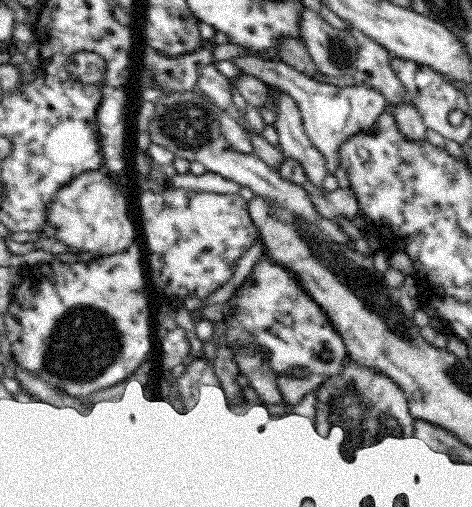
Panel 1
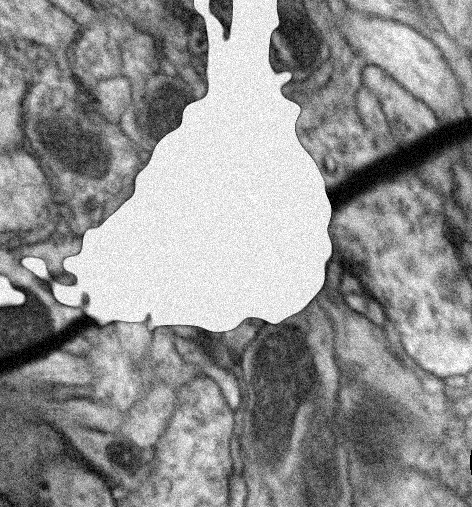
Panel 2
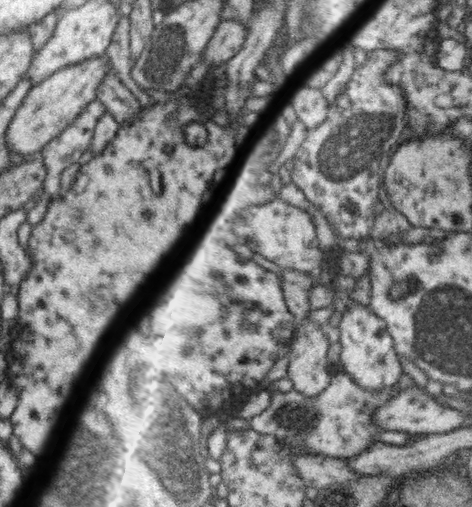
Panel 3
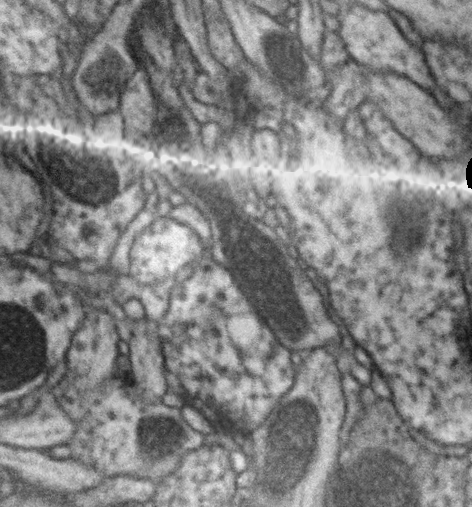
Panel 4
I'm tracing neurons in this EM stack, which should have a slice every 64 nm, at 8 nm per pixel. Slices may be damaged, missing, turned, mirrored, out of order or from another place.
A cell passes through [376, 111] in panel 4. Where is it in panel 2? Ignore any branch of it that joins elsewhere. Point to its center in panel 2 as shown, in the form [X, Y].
[417, 125]

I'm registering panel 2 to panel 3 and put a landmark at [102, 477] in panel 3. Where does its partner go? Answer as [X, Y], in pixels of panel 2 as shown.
[353, 440]

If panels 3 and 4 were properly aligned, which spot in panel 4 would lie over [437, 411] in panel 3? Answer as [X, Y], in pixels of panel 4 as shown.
[26, 426]

